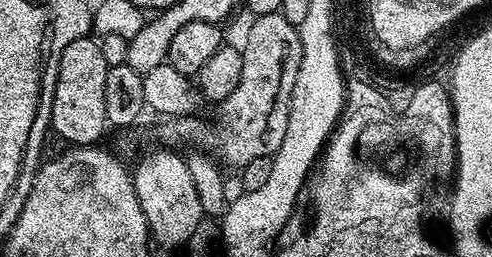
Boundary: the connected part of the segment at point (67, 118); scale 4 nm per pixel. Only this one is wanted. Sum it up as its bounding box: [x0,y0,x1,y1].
[50,36,108,146]

